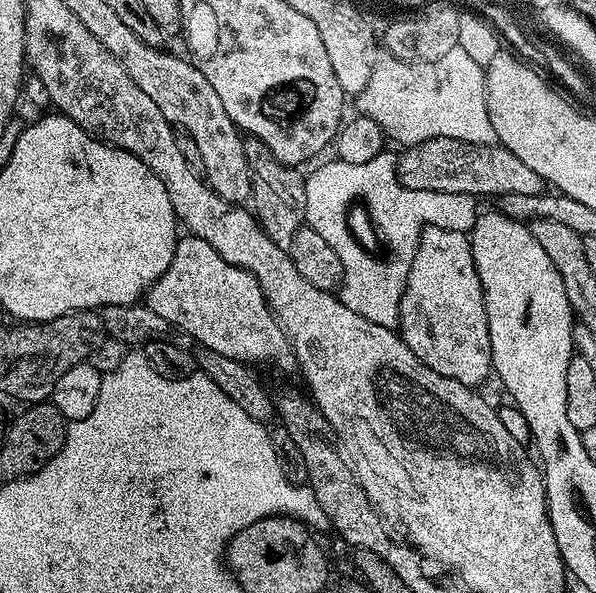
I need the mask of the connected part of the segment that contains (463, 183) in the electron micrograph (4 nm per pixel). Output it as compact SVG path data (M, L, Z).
M437 137L406 148L402 154L398 156L395 172L405 189L425 189L476 197L498 197L509 193L541 195L545 191L543 179L537 177L537 173L533 173L533 169L529 169L525 161L513 157L509 149L498 145L466 143L449 137Z

